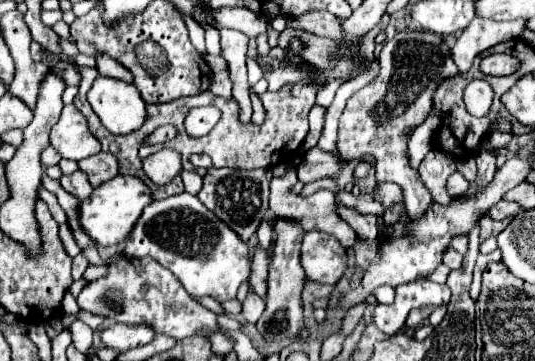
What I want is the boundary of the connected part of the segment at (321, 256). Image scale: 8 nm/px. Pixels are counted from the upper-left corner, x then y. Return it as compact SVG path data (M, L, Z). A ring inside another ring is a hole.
M313 230L303 238L301 266L309 282L335 284L347 268L347 252L335 236Z

